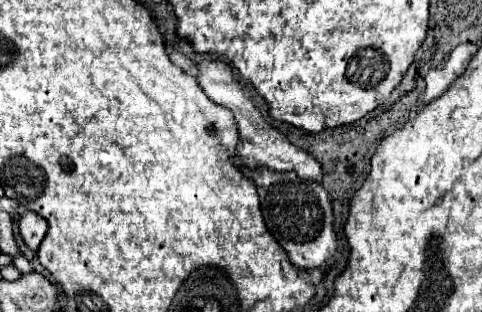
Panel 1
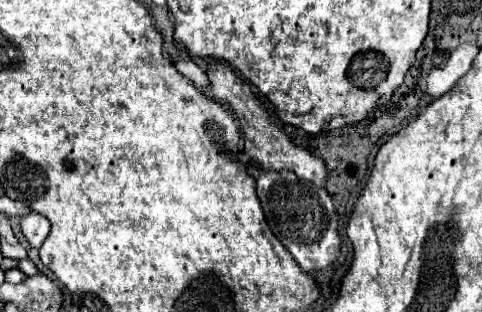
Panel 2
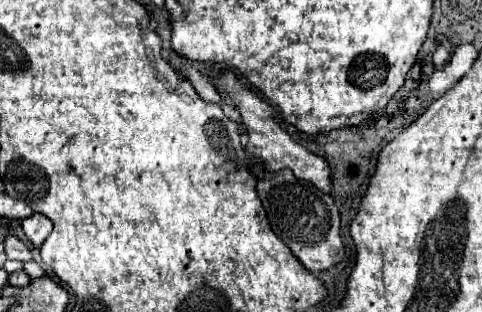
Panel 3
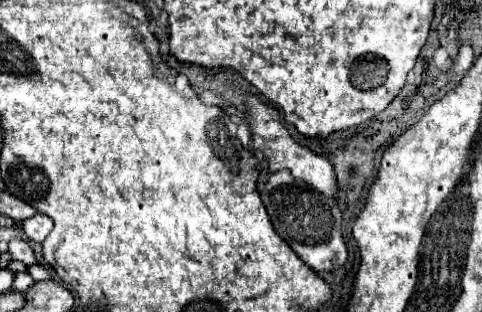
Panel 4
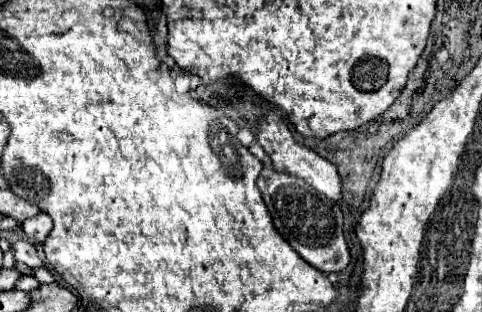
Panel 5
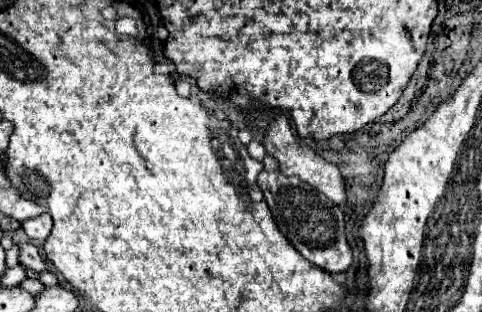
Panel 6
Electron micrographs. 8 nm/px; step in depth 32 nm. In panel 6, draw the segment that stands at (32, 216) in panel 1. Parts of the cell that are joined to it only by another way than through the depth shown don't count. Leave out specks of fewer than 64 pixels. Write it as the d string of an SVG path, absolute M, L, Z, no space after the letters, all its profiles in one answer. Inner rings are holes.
M40 214L36 218L24 220L22 222L22 228L28 234L28 238L38 240L38 242L44 242L48 238L50 230L52 230L52 218L50 218L50 214Z

